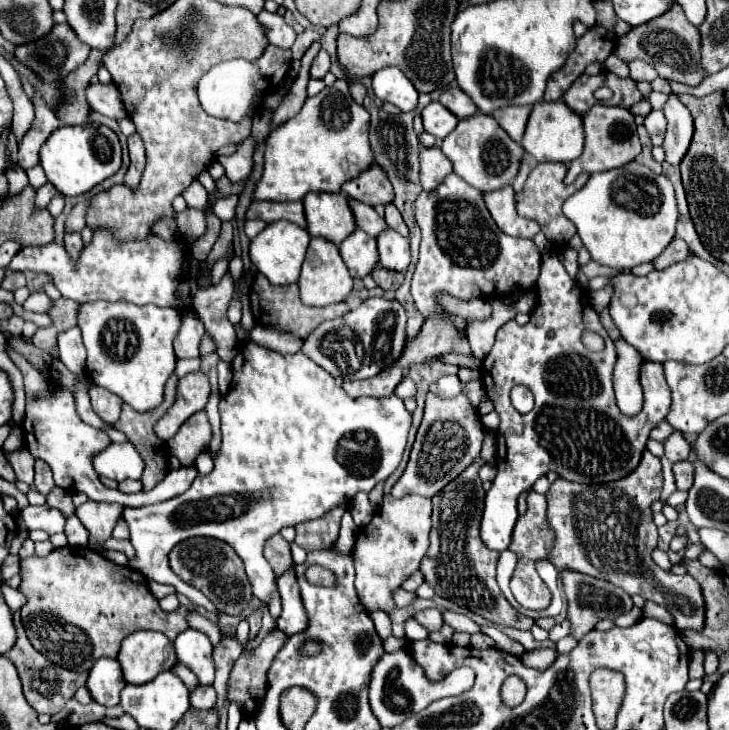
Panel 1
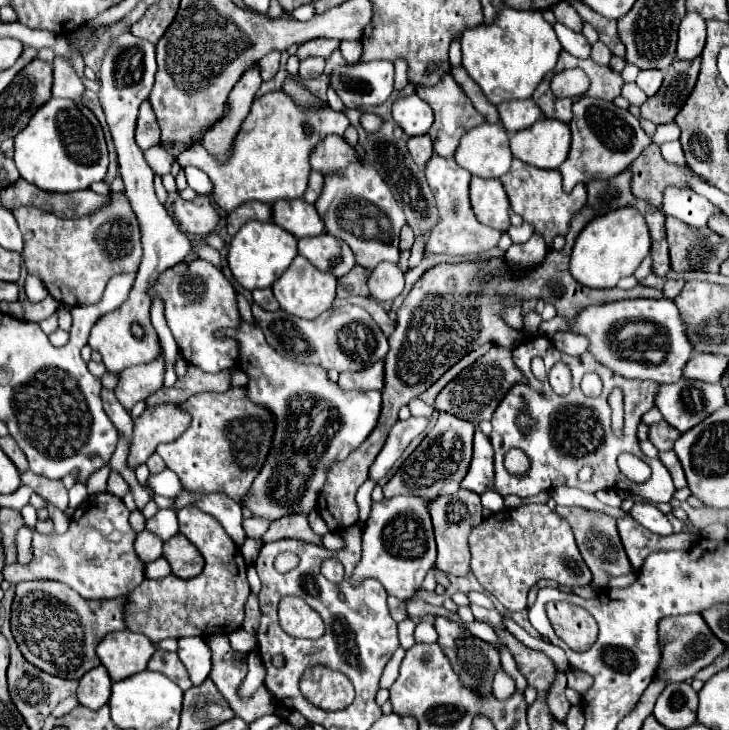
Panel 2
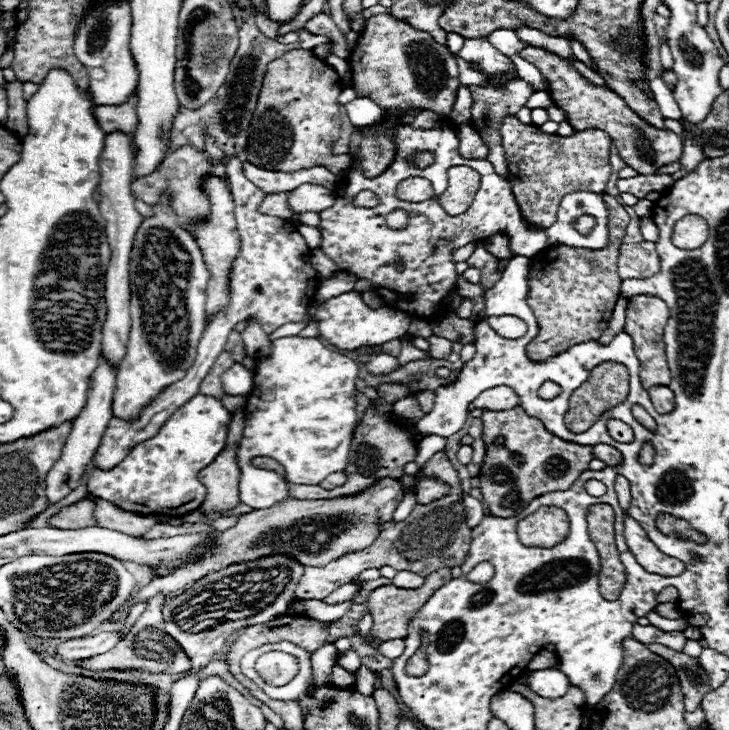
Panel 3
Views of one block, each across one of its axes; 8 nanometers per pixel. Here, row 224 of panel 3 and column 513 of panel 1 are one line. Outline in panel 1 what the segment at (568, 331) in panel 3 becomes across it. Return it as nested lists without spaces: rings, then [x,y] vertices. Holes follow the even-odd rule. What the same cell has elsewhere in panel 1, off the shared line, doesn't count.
[[[478,456],[454,482],[442,488],[432,498],[432,530],[430,530],[430,548],[422,558],[420,572],[424,580],[434,588],[436,596],[452,600],[458,606],[472,610],[474,614],[498,624],[512,626],[520,630],[530,630],[534,620],[518,614],[504,598],[496,582],[496,562],[498,552],[486,548],[480,540],[480,520],[484,510],[484,488],[478,476],[478,470],[484,466],[484,460]]]

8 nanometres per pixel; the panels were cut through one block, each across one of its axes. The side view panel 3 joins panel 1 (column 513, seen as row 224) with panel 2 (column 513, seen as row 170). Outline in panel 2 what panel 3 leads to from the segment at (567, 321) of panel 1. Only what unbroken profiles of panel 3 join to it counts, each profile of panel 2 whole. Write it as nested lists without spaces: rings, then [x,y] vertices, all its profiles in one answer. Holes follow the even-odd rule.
[[[538,334],[538,336],[530,336],[528,340],[524,340],[522,344],[518,344],[512,350],[512,358],[514,364],[518,366],[518,370],[524,374],[526,382],[520,382],[516,386],[512,386],[506,396],[502,398],[502,402],[498,404],[498,410],[494,412],[492,418],[492,434],[490,434],[490,442],[494,448],[494,492],[498,492],[500,496],[520,496],[520,498],[528,498],[534,496],[542,490],[550,492],[556,486],[576,486],[588,494],[596,494],[598,490],[622,490],[622,492],[634,492],[642,498],[648,498],[652,502],[670,502],[672,494],[674,494],[674,484],[670,478],[670,472],[666,470],[666,466],[656,458],[646,458],[638,446],[638,436],[636,436],[636,428],[640,424],[642,414],[646,414],[650,408],[654,408],[654,398],[658,394],[658,382],[650,382],[650,380],[630,380],[630,378],[622,378],[618,374],[614,374],[608,366],[602,366],[590,352],[582,354],[582,356],[568,356],[562,354],[560,350],[554,350],[554,344],[550,338]],[[534,356],[540,356],[546,364],[546,370],[550,370],[558,360],[564,360],[570,364],[572,370],[572,378],[574,378],[574,386],[570,390],[570,394],[566,396],[558,396],[552,392],[550,384],[546,380],[538,380],[532,370],[530,370],[530,360]],[[586,372],[596,372],[602,382],[604,382],[604,390],[598,398],[588,398],[582,394],[580,390],[580,380]],[[618,386],[624,392],[624,428],[622,428],[622,436],[616,436],[612,432],[610,426],[610,404],[608,404],[608,394],[610,390]],[[520,412],[526,412],[532,420],[534,426],[528,432],[522,432],[520,426],[516,424],[516,416]],[[510,448],[520,448],[524,450],[530,460],[532,460],[532,468],[528,472],[528,476],[524,478],[516,478],[512,474],[506,472],[504,468],[504,454]],[[622,454],[634,454],[638,458],[642,458],[650,468],[652,468],[652,476],[648,478],[648,482],[632,482],[628,480],[618,464],[616,458]],[[582,466],[590,466],[592,468],[592,478],[588,482],[578,482],[578,472],[582,470]]]

